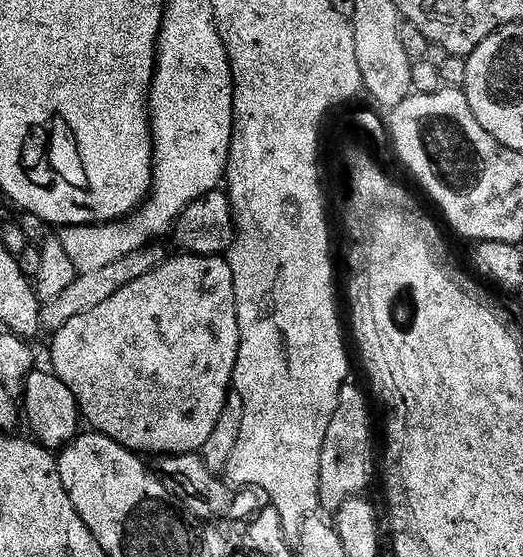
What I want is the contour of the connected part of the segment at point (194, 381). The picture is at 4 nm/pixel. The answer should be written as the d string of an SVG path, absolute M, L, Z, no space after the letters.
M189 254L171 255L159 268L152 270L152 274L144 274L144 278L136 278L136 282L124 286L124 290L112 294L108 302L95 306L84 314L76 314L72 322L68 322L58 332L53 333L54 345L50 348L50 364L54 375L72 390L72 394L78 403L78 410L83 421L86 420L93 431L112 438L120 446L130 449L132 452L147 454L151 452L154 458L174 455L188 455L201 453L202 447L212 435L220 414L224 412L226 400L229 398L234 383L234 367L240 350L242 335L240 334L240 322L236 310L236 290L234 279L230 269L230 261L225 255L195 256Z

